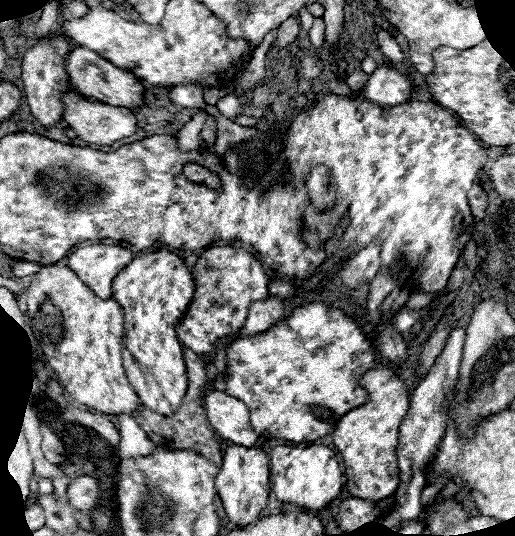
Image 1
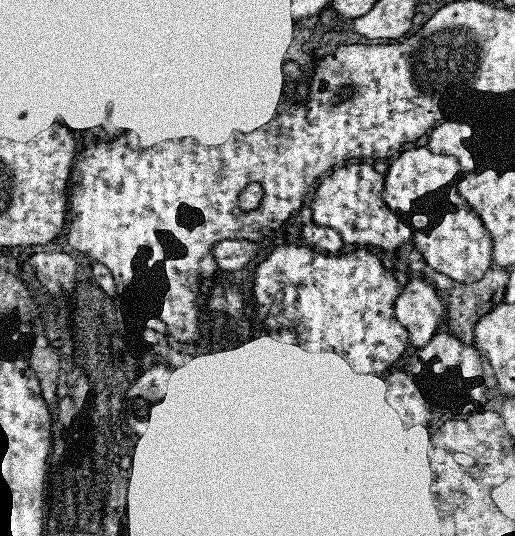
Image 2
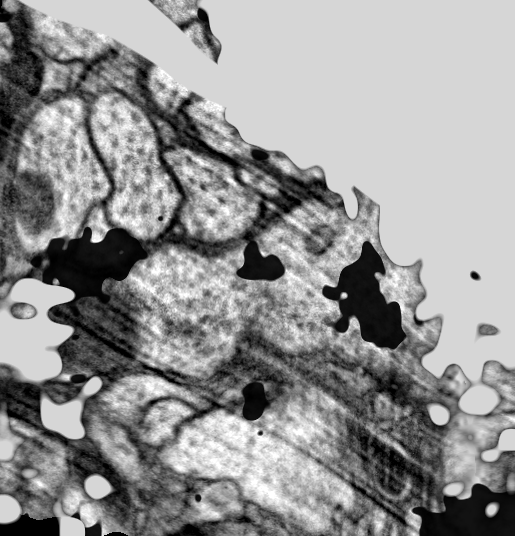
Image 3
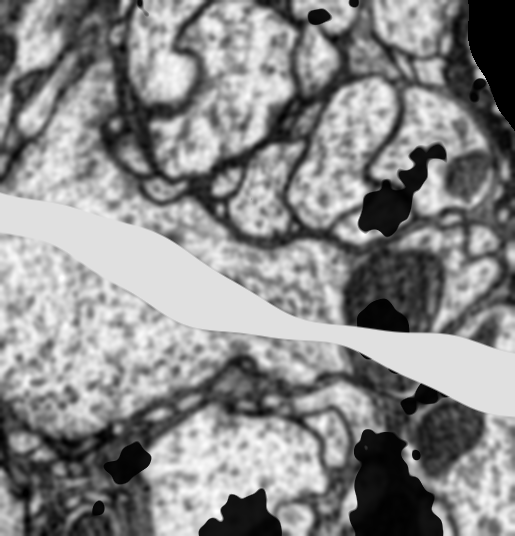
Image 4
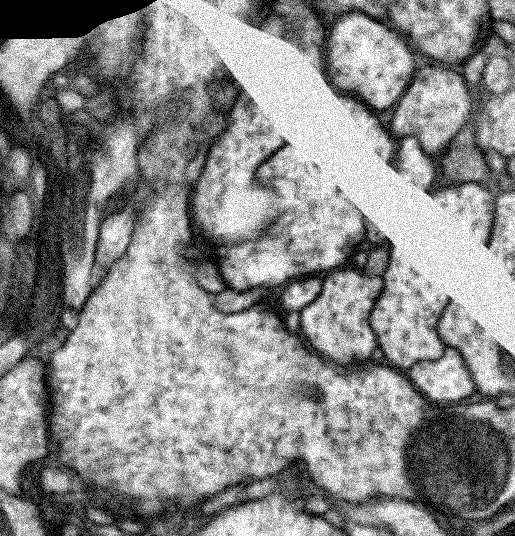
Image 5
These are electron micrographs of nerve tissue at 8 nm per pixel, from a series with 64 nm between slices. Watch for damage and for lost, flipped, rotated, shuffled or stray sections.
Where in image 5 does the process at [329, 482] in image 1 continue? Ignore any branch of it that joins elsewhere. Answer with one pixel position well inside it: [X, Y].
[377, 61]

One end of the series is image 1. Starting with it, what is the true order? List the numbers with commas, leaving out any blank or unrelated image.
1, 2, 3, 4, 5

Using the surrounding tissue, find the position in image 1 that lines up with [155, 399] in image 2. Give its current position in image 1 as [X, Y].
[501, 349]

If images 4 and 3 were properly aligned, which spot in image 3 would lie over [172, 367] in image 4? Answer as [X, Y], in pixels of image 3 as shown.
[305, 324]

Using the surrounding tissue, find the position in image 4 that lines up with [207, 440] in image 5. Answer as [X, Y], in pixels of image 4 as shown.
[129, 367]

